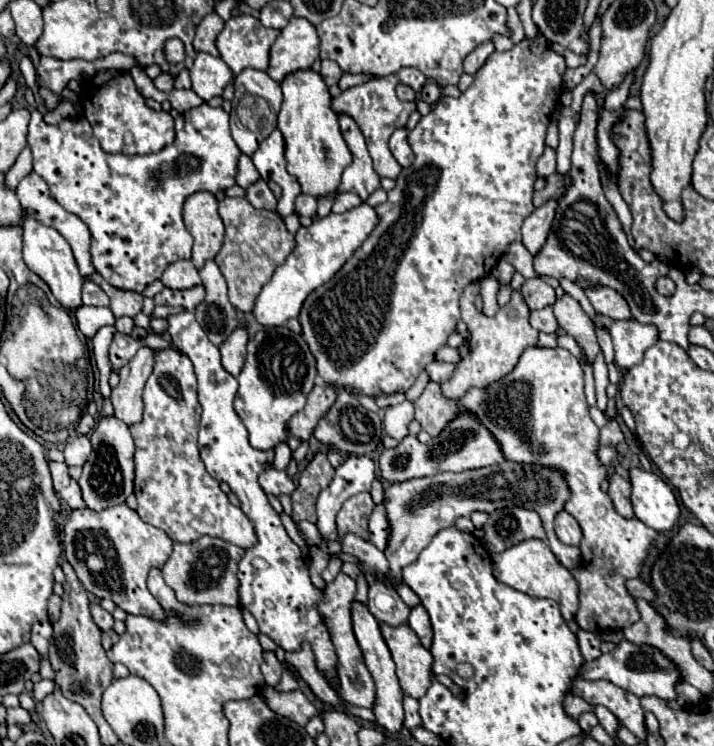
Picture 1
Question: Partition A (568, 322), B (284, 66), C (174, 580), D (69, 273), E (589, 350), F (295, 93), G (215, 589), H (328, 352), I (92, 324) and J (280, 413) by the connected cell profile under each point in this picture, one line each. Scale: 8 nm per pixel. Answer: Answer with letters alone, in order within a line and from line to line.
A E
B
C G
D
F
H
I
J

